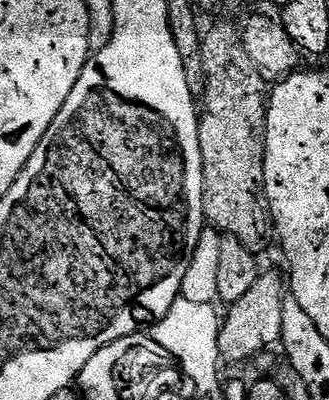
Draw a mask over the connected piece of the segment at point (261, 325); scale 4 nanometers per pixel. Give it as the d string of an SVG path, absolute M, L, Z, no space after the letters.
M261 272L258 280L254 280L254 284L246 291L246 296L227 307L228 315L223 315L218 336L220 356L225 363L255 359L256 355L265 353L279 343L282 332L282 304L285 297L285 279L283 282L276 274Z

